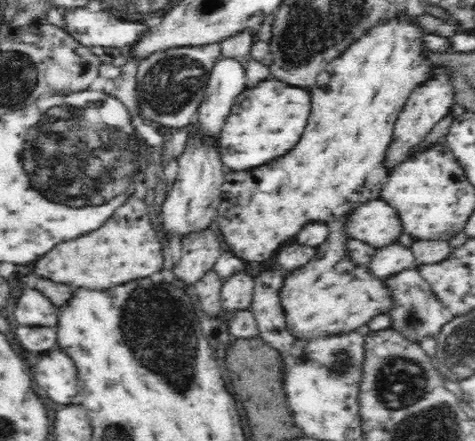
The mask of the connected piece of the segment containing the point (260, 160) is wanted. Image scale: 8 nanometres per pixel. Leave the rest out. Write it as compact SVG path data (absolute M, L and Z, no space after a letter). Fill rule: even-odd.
M267 78L256 88L244 90L228 114L220 134L220 154L225 168L228 166L230 170L248 170L282 156L288 152L288 148L292 148L292 144L296 144L296 140L300 140L308 114L310 94L302 88Z

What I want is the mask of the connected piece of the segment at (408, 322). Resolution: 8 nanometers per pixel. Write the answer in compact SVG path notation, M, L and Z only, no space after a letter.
M404 268L402 272L392 272L384 282L391 289L391 295L395 299L395 307L387 313L391 316L392 327L400 328L411 340L422 341L427 337L434 337L440 332L448 319L440 311L441 302L437 299L431 286L422 278L418 269Z

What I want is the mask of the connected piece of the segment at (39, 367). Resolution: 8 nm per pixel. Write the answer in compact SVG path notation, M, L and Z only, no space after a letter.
M48 352L34 366L34 382L58 404L70 404L76 396L76 368L62 352Z

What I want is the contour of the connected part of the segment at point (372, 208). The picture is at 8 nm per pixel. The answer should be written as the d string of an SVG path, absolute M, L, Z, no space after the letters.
M381 198L359 204L347 224L350 239L366 242L377 250L398 241L403 231L399 213Z

